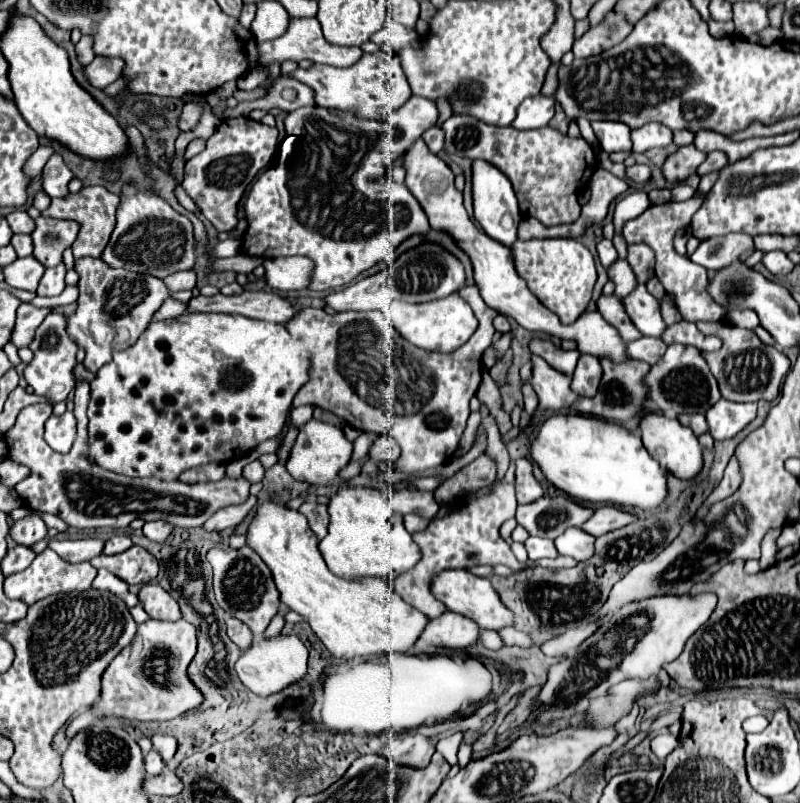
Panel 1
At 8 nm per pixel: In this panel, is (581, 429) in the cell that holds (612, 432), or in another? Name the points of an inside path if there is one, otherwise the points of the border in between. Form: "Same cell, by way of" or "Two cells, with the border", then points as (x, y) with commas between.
Same cell, by way of (597, 433)

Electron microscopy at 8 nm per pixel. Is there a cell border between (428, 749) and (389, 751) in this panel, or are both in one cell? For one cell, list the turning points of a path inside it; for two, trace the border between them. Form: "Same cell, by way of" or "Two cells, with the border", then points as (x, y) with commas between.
Same cell, by way of (397, 758)

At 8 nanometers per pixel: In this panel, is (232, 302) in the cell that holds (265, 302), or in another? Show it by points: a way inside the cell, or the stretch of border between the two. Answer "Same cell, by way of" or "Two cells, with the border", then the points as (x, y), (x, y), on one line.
Same cell, by way of (249, 296)

